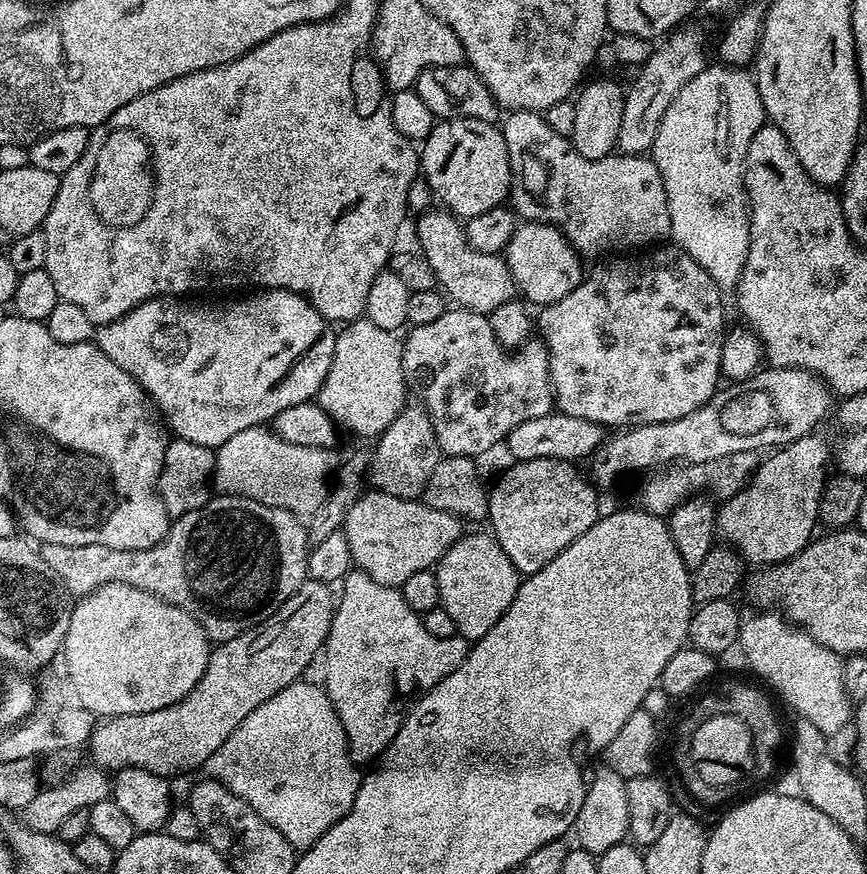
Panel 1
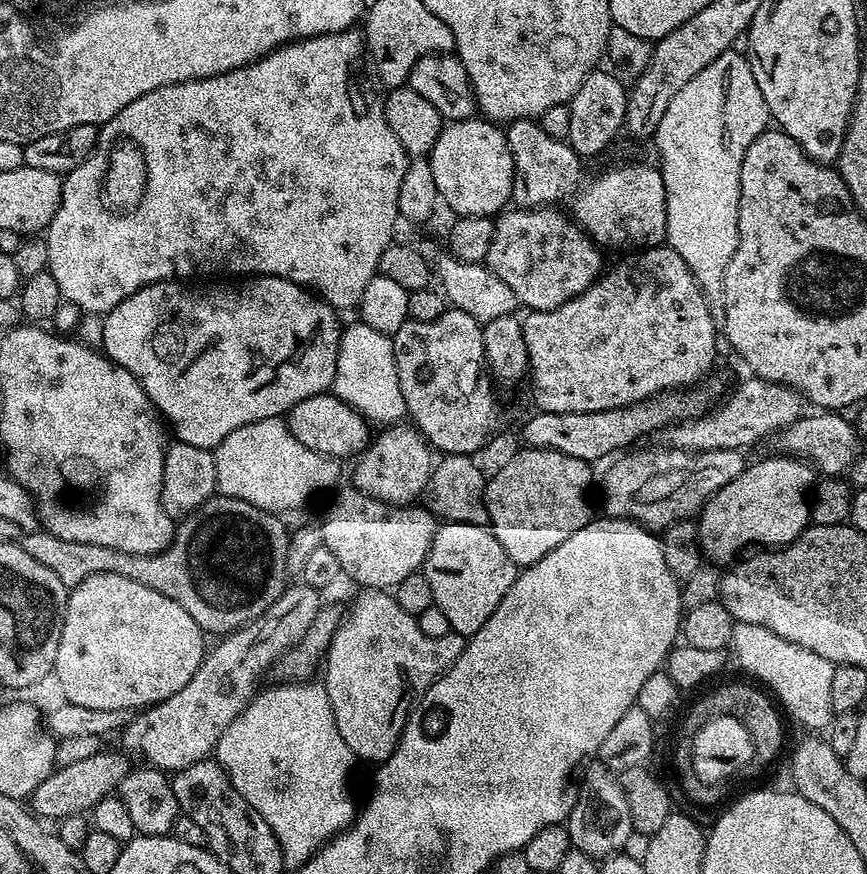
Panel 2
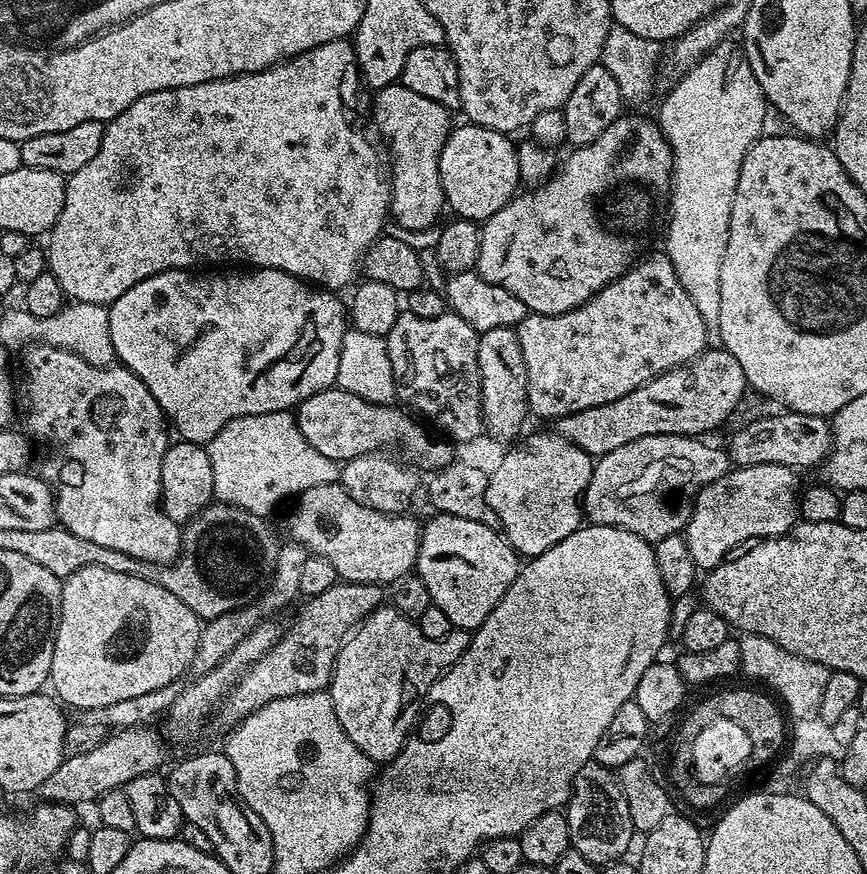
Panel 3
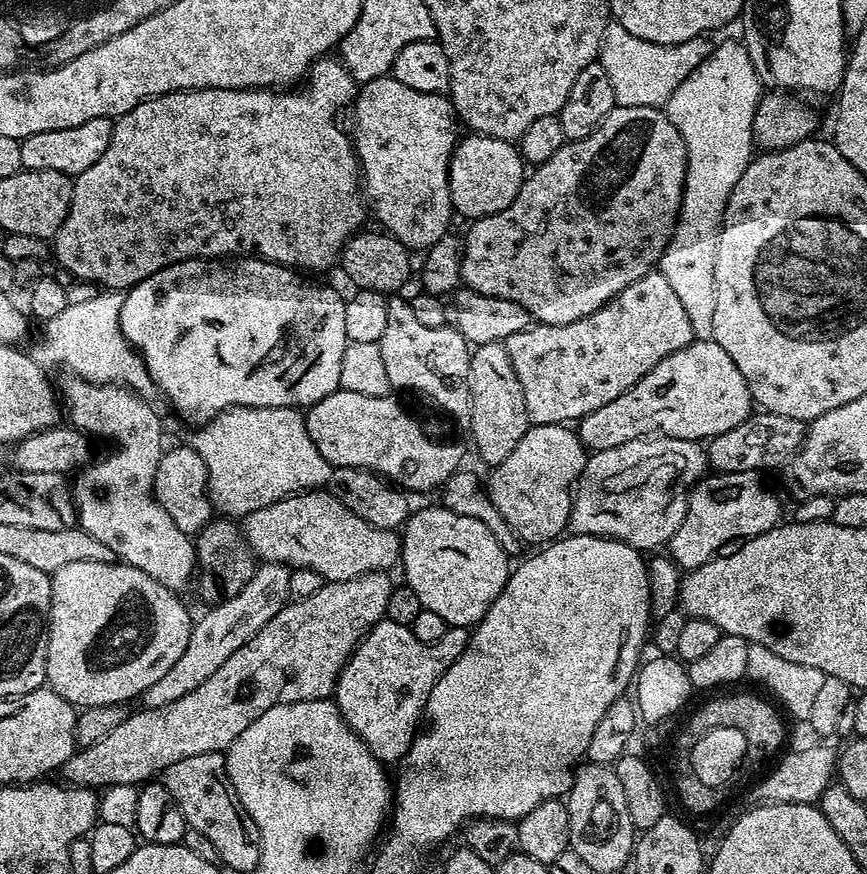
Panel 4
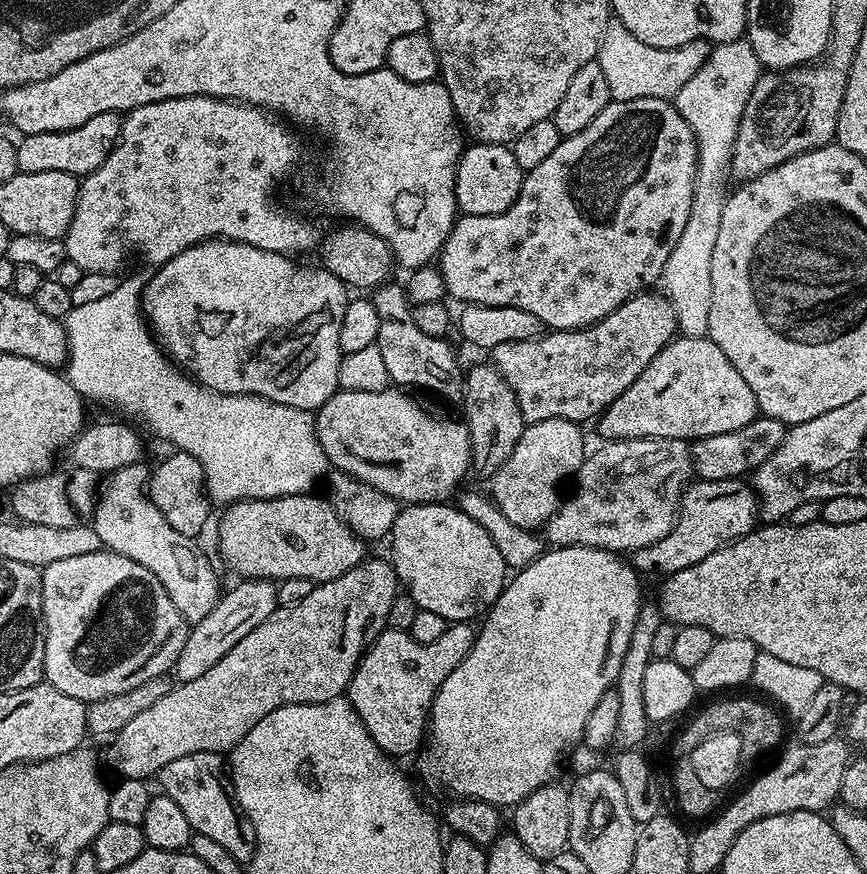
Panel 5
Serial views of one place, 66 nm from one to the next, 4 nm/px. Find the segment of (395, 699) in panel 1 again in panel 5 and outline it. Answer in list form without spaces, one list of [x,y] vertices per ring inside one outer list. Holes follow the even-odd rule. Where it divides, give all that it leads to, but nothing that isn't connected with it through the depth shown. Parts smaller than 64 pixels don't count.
[[[468,622],[449,623],[446,634],[442,634],[438,642],[429,644],[414,642],[414,638],[407,632],[385,630],[360,659],[360,665],[356,667],[348,684],[346,699],[354,706],[358,718],[362,718],[370,738],[374,738],[374,742],[378,742],[378,746],[389,756],[401,758],[400,756],[408,756],[411,752],[416,754],[421,751],[426,740],[430,709],[436,692],[442,686],[442,682],[450,678],[454,666],[458,666],[458,662],[462,662],[462,658],[470,654],[470,646],[476,640],[476,632],[472,627],[473,625]]]

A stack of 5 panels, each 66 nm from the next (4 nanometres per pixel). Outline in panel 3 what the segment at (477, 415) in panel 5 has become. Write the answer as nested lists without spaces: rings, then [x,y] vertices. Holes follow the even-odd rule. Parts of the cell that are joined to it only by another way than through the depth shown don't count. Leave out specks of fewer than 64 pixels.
[[[498,326],[498,330],[486,330],[479,333],[479,337],[480,409],[484,415],[484,432],[496,440],[512,442],[525,431],[524,419],[530,416],[528,375],[526,362],[522,358],[522,346],[518,346],[516,329],[506,326]]]

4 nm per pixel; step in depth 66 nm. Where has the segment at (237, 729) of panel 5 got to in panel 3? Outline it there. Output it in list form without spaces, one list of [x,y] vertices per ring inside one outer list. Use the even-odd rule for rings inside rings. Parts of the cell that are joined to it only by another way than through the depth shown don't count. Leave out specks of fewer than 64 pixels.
[[[337,582],[326,590],[326,594],[318,594],[303,601],[304,609],[292,620],[289,628],[283,629],[280,640],[275,644],[258,662],[254,662],[240,676],[232,691],[221,700],[214,719],[224,727],[231,730],[240,721],[245,720],[254,710],[266,706],[266,702],[274,702],[278,698],[297,696],[298,694],[310,694],[311,692],[322,692],[327,689],[332,680],[334,662],[338,658],[340,645],[346,637],[364,620],[370,613],[376,611],[382,604],[382,588],[378,584],[350,584]],[[152,726],[121,728],[105,735],[104,741],[94,746],[94,750],[68,756],[58,766],[58,770],[54,770],[54,774],[50,774],[46,782],[42,782],[38,789],[39,795],[44,795],[41,797],[45,801],[54,804],[77,806],[76,804],[84,804],[87,800],[95,802],[102,794],[115,788],[124,788],[142,774],[163,769],[165,737],[160,737],[154,729]]]

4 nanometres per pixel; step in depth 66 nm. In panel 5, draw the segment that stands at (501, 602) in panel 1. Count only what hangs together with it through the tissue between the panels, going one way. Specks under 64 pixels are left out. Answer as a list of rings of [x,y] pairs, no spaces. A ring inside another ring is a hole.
[[[451,503],[409,504],[401,507],[398,518],[394,518],[391,540],[390,563],[396,571],[397,581],[402,585],[403,591],[410,598],[414,598],[420,610],[442,614],[442,618],[450,622],[472,622],[476,615],[479,617],[487,613],[505,586],[506,567],[497,547],[491,541],[490,534],[478,521],[474,521]]]

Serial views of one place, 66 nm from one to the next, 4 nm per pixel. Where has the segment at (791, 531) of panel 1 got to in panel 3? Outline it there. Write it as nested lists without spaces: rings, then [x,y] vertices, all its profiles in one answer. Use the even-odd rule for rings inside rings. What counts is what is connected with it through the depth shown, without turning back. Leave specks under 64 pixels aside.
[[[763,464],[733,467],[722,478],[706,485],[696,495],[692,517],[682,533],[697,569],[717,568],[729,553],[749,542],[769,536],[787,536],[800,514],[798,493],[802,483],[796,476],[799,475],[793,469],[781,464]]]

